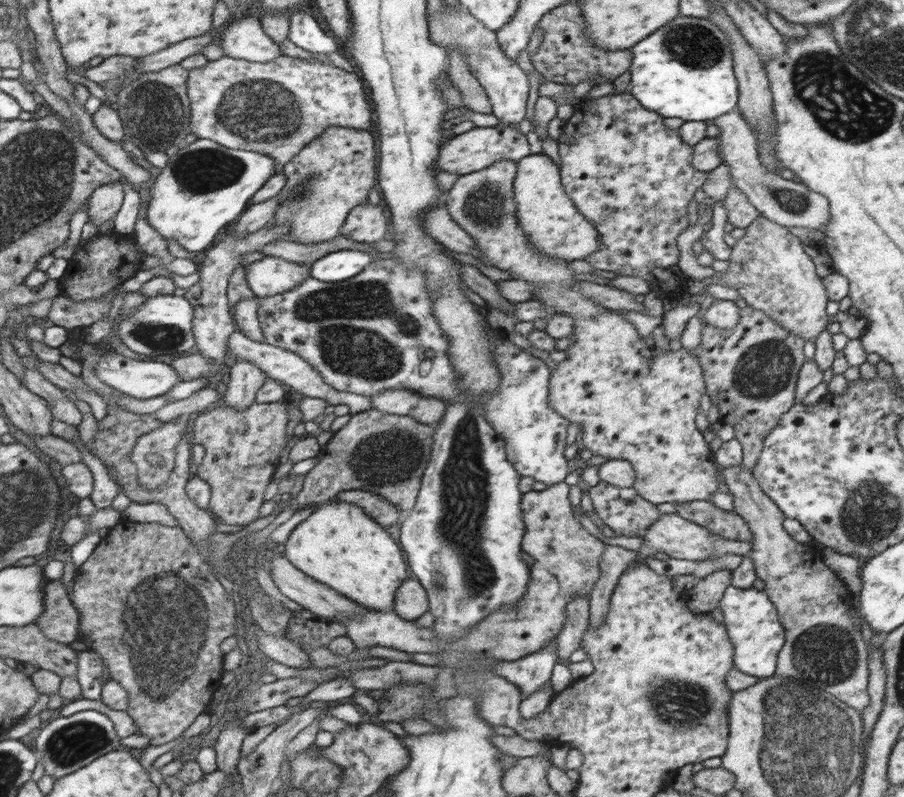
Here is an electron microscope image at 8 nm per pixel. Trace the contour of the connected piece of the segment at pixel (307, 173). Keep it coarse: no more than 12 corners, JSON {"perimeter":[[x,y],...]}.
{"perimeter":[[330,126],[285,166],[271,224],[341,237],[375,184],[367,130]]}

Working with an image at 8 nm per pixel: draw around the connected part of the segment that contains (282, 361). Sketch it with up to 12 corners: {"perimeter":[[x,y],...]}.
{"perimeter":[[241,331],[228,350],[254,362],[268,379],[305,397],[370,408],[370,397],[335,389],[321,372],[290,350],[257,342]]}

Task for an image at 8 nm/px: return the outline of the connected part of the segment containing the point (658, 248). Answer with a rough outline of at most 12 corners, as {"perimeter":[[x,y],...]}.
{"perimeter":[[627,91],[556,141],[599,232],[595,270],[679,300],[679,234],[708,173]]}

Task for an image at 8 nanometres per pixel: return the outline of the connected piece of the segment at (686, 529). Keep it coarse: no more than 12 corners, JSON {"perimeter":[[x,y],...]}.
{"perimeter":[[677,513],[661,514],[641,536],[673,559],[743,556],[752,542],[714,535]]}

